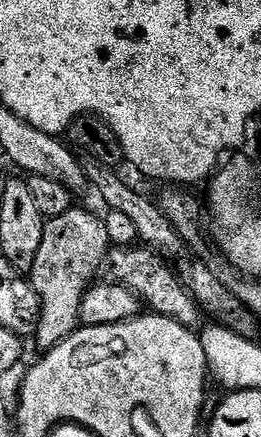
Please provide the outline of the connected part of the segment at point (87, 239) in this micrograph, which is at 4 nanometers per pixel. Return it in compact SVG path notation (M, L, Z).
M74 206L67 214L59 214L59 218L46 220L45 233L31 269L31 283L41 297L41 317L35 333L41 350L55 347L77 331L81 324L81 299L86 288L94 283L93 275L100 264L102 267L110 247L104 219L93 212L84 212L81 206Z

